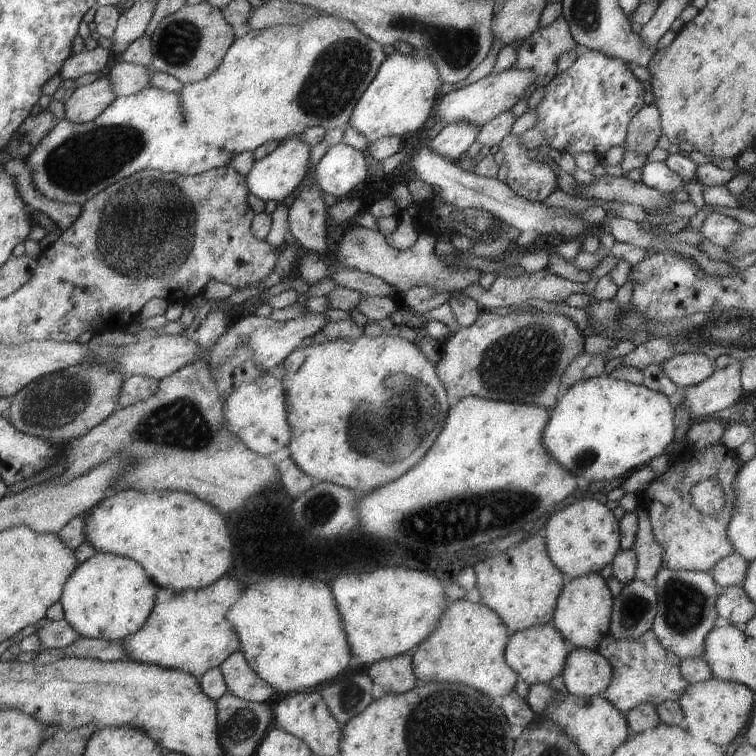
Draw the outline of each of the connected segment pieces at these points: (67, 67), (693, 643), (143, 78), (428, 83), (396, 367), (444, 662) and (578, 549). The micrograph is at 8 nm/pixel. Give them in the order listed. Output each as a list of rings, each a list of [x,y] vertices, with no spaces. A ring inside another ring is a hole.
[[[96,47],[88,51],[86,48],[80,53],[72,53],[62,65],[60,76],[64,79],[75,80],[82,74],[92,74],[104,70],[104,66],[110,62],[110,50]]]
[[[660,567],[653,585],[657,590],[658,602],[651,629],[660,644],[680,660],[701,657],[704,652],[704,639],[712,627],[716,626],[719,616],[715,602],[721,589],[714,577],[709,571],[672,570],[668,567]]]
[[[122,61],[110,70],[108,78],[115,96],[125,97],[150,86],[153,75],[154,71],[151,68]]]
[[[416,50],[411,55],[394,51],[379,66],[376,76],[353,110],[348,126],[356,127],[368,143],[380,137],[403,138],[405,134],[420,130],[430,118],[442,83],[436,63],[430,57],[421,57]]]
[[[383,332],[380,336],[371,337],[362,335],[355,339],[341,338],[323,343],[315,343],[294,349],[283,360],[285,375],[281,380],[285,390],[287,424],[291,432],[291,439],[286,444],[290,458],[312,478],[320,481],[330,481],[337,485],[348,487],[361,492],[369,493],[371,490],[384,486],[387,482],[395,481],[401,474],[410,470],[432,446],[445,425],[445,418],[452,401],[437,373],[436,365],[419,349],[418,345],[400,337]]]
[[[456,599],[449,603],[437,624],[438,628],[412,651],[419,683],[464,683],[492,700],[515,690],[519,676],[505,659],[505,646],[512,632],[497,612],[480,603]]]
[[[576,495],[566,506],[561,506],[547,521],[546,526],[546,546],[550,560],[564,573],[568,578],[580,577],[589,572],[600,572],[603,566],[613,562],[614,556],[621,549],[620,547],[620,526],[619,520],[608,509],[604,503],[596,499],[585,499]]]

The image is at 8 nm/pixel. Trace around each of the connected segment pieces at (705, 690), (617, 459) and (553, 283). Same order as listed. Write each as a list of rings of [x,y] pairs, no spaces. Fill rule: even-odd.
[[[712,677],[707,681],[689,684],[680,695],[678,704],[685,716],[686,730],[697,740],[707,740],[718,746],[728,746],[750,720],[754,706],[754,691],[744,683]]]
[[[608,374],[584,379],[569,386],[550,412],[550,418],[541,434],[542,446],[568,472],[593,482],[626,477],[638,467],[660,456],[674,438],[674,408],[667,396],[651,391],[643,384],[613,379]]]
[[[545,268],[535,273],[525,272],[524,276],[520,278],[510,278],[500,274],[488,290],[483,289],[480,283],[476,283],[465,288],[463,291],[458,291],[458,293],[467,294],[476,300],[483,310],[488,310],[492,307],[520,304],[524,300],[530,300],[530,298],[539,298],[548,302],[562,302],[570,294],[584,293],[584,288],[586,288],[584,283],[564,279],[563,277],[550,273]]]

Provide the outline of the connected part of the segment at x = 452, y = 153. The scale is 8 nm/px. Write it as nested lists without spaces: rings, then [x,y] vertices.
[[[452,121],[428,145],[439,155],[456,162],[477,140],[479,126],[468,121]]]

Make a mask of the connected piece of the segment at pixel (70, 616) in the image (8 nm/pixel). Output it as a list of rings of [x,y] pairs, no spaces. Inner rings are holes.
[[[97,552],[72,571],[59,601],[64,609],[63,618],[80,637],[121,641],[146,622],[156,602],[157,590],[157,584],[135,560]]]

